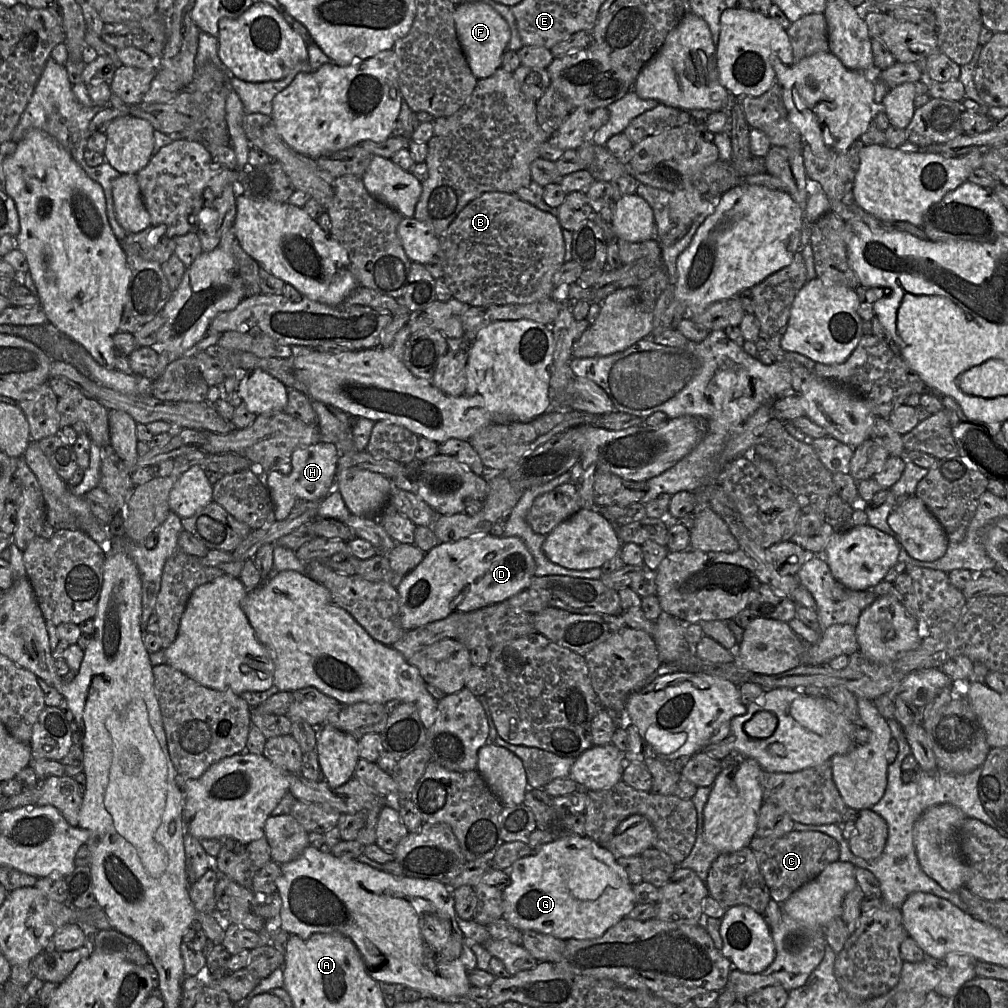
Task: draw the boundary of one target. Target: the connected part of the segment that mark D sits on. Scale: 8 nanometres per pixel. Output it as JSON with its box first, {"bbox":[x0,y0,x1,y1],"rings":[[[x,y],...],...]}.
{"bbox":[396,536,535,630],"rings":[[[486,536],[467,537],[456,542],[439,543],[425,552],[421,563],[409,572],[396,588],[399,595],[399,616],[405,630],[448,617],[455,612],[471,612],[503,602],[527,590],[535,576],[535,560],[519,537]]]}

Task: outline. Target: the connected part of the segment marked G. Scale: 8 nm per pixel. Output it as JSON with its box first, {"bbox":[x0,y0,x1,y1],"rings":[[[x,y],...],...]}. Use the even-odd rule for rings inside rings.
{"bbox":[503,836,636,940],"rings":[[[584,836],[555,839],[529,856],[516,860],[510,870],[510,884],[503,892],[503,918],[521,932],[534,930],[562,940],[600,937],[628,916],[636,906],[633,885],[617,858],[604,846]]]}

